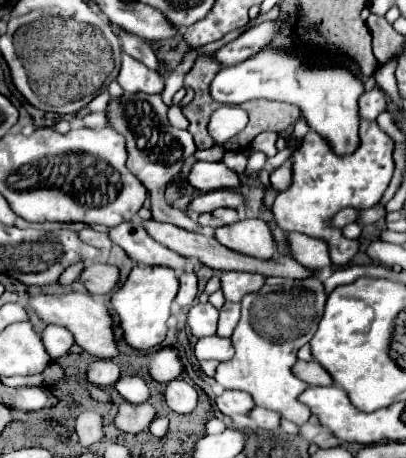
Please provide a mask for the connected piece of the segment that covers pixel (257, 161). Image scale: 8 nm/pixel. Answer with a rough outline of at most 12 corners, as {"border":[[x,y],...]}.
{"border":[[259,151],[248,156],[247,175],[253,175],[265,165],[265,157]]}

